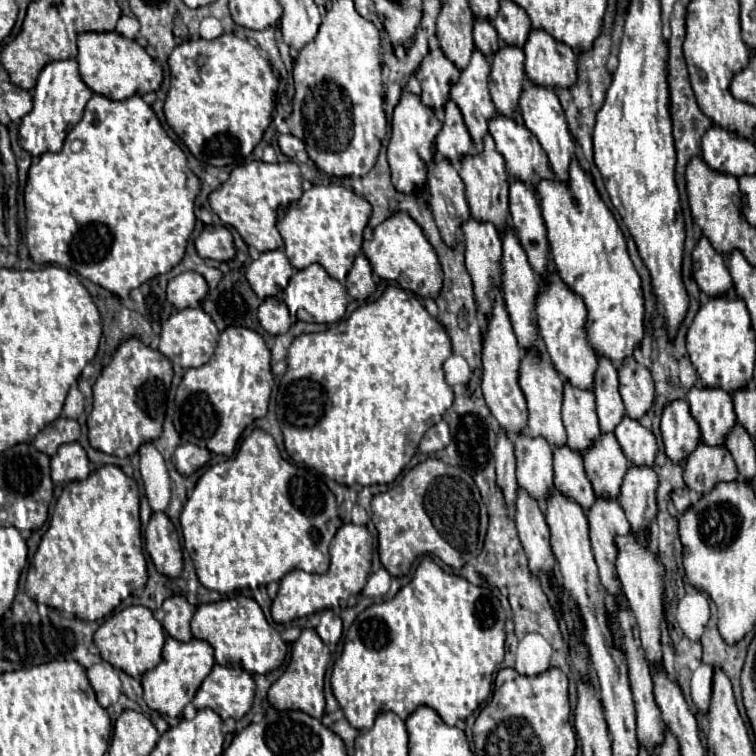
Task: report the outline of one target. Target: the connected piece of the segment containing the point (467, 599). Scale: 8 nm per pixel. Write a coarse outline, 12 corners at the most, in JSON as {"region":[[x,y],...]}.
{"region":[[423,558],[365,608],[331,688],[353,728],[491,694],[505,610]]}

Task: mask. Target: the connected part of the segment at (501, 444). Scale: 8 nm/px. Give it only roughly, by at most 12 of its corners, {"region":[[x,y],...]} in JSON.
{"region":[[503,430],[495,448],[497,484],[505,506],[513,508],[515,478],[513,440]]}

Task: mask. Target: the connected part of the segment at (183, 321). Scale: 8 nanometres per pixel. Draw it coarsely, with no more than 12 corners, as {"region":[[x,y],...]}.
{"region":[[187,308],[163,324],[159,352],[185,370],[203,366],[219,330]]}

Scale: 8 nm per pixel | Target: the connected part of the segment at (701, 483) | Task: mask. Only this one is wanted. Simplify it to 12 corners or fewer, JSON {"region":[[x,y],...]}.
{"region":[[701,440],[683,464],[691,490],[737,478],[725,446]]}

